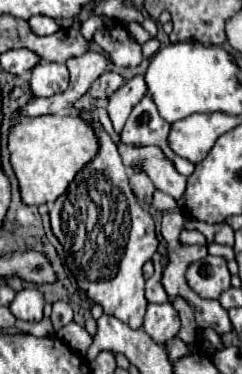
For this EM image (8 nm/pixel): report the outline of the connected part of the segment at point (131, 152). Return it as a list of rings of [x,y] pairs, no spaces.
[[[118,144],[122,162],[126,168],[144,170],[154,186],[164,194],[170,194],[174,200],[182,198],[182,190],[186,188],[186,176],[182,176],[172,160],[166,158],[162,148],[158,146],[134,146],[134,144]]]

